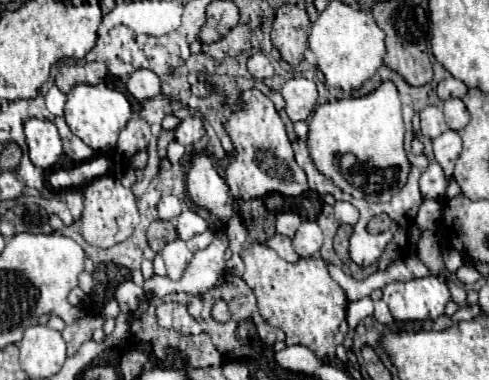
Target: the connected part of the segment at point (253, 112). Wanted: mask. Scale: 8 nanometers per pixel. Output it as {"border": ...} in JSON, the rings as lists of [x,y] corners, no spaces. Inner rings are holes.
{"border":[[[248,90],[242,92],[242,102],[244,108],[234,112],[226,124],[226,130],[236,150],[234,160],[226,168],[226,184],[230,188],[230,194],[236,200],[262,198],[270,192],[278,192],[284,196],[304,194],[308,190],[306,174],[294,160],[292,144],[286,136],[284,122],[280,120],[270,98],[258,90]]]}

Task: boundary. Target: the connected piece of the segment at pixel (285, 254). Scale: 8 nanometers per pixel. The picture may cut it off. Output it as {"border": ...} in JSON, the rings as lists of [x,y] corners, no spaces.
{"border":[[[274,234],[272,238],[266,240],[266,246],[270,246],[272,250],[276,250],[278,256],[284,258],[284,260],[288,260],[288,262],[296,262],[298,260],[298,254],[292,248],[292,240],[286,238],[284,234]]]}

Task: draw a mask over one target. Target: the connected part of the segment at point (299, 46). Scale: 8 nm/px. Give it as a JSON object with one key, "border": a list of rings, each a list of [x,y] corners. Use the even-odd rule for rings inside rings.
{"border":[[[284,4],[276,12],[272,28],[272,44],[278,48],[280,56],[296,66],[302,62],[304,50],[308,48],[308,34],[311,23],[304,9]]]}

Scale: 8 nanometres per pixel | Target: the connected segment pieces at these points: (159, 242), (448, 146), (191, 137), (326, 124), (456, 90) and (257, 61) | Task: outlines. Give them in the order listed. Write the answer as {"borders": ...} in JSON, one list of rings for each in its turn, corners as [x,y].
{"borders":[[[[156,220],[148,226],[148,242],[150,242],[150,248],[154,252],[160,252],[168,242],[176,240],[178,234],[176,234],[176,228],[170,224],[170,222],[164,222],[164,220]]],[[[446,130],[438,138],[434,138],[432,144],[434,144],[434,160],[442,166],[444,174],[450,178],[454,172],[454,164],[462,152],[462,140],[458,132]]],[[[192,116],[192,118],[182,120],[182,124],[174,132],[176,132],[176,140],[180,144],[192,146],[192,144],[196,144],[204,136],[204,126],[202,126],[202,120],[200,118]]],[[[392,82],[364,98],[320,104],[308,126],[308,150],[316,168],[354,198],[388,202],[406,184],[410,162],[404,152],[402,102]]],[[[452,76],[444,78],[444,80],[438,84],[438,96],[440,96],[442,100],[448,100],[448,98],[462,98],[466,92],[468,92],[466,84],[460,82],[460,80],[456,80],[456,78],[452,78]]],[[[256,52],[248,58],[248,72],[254,76],[254,78],[272,78],[274,74],[274,68],[268,60],[268,56],[264,56],[262,52]]]]}

